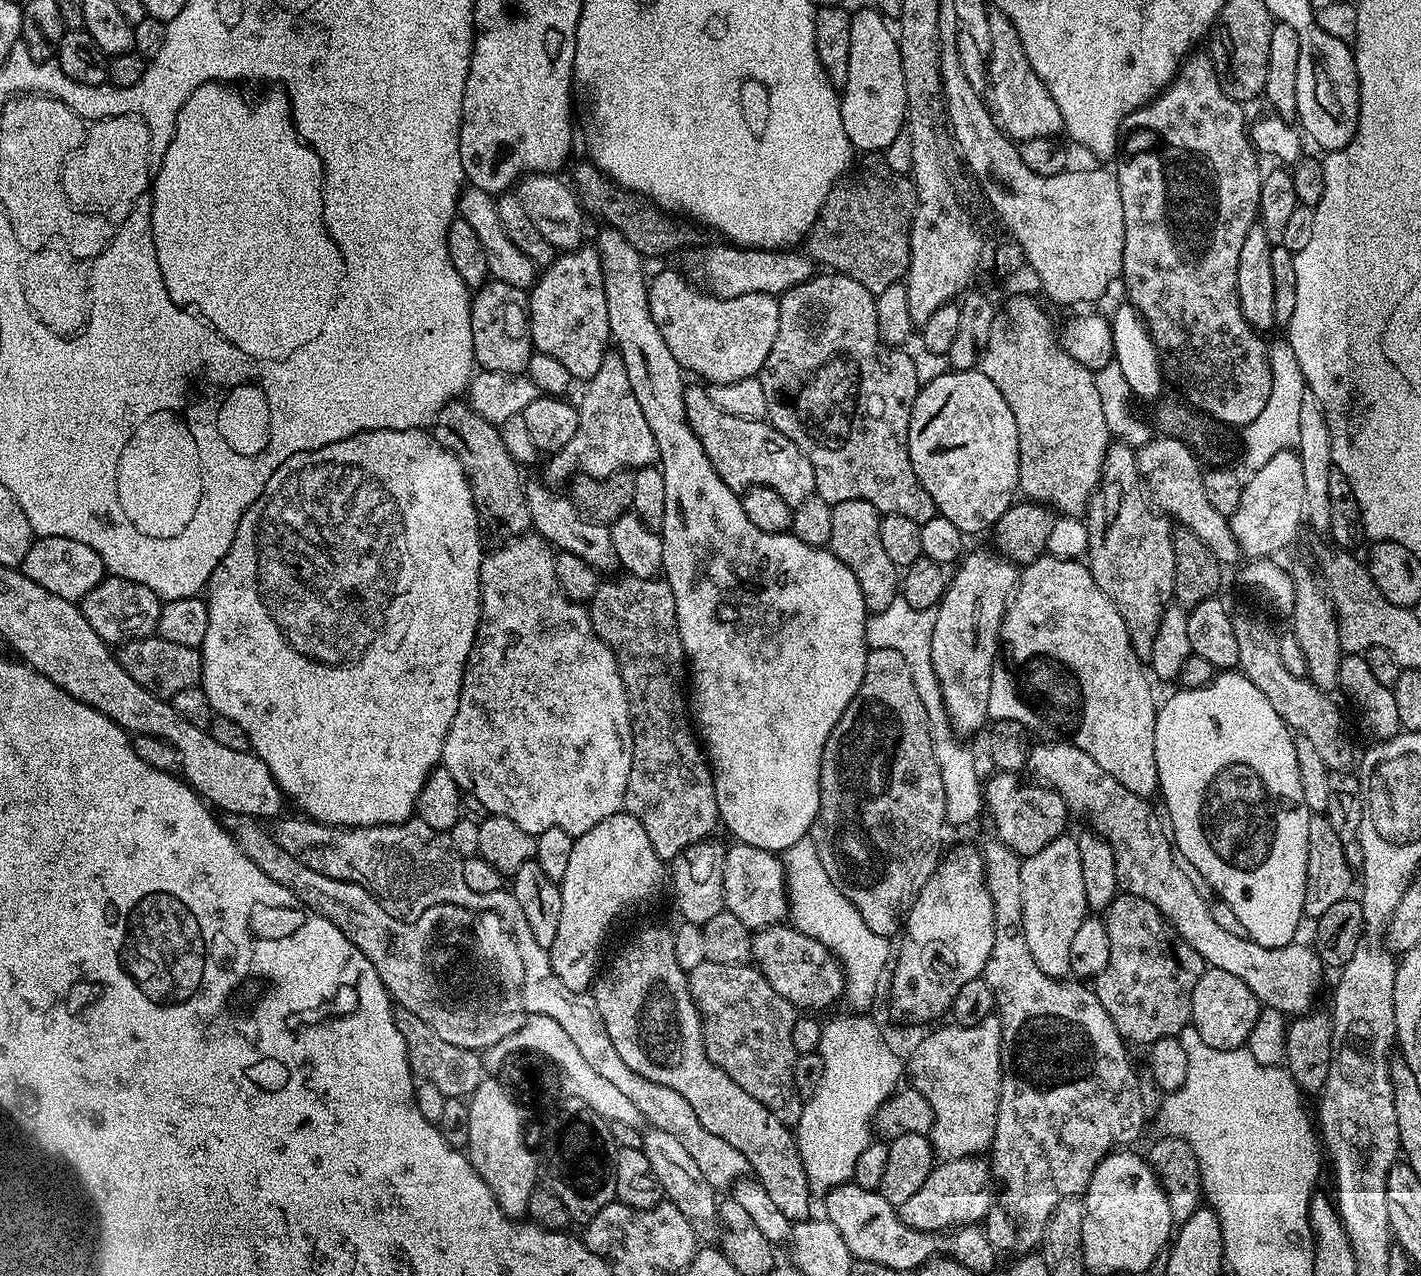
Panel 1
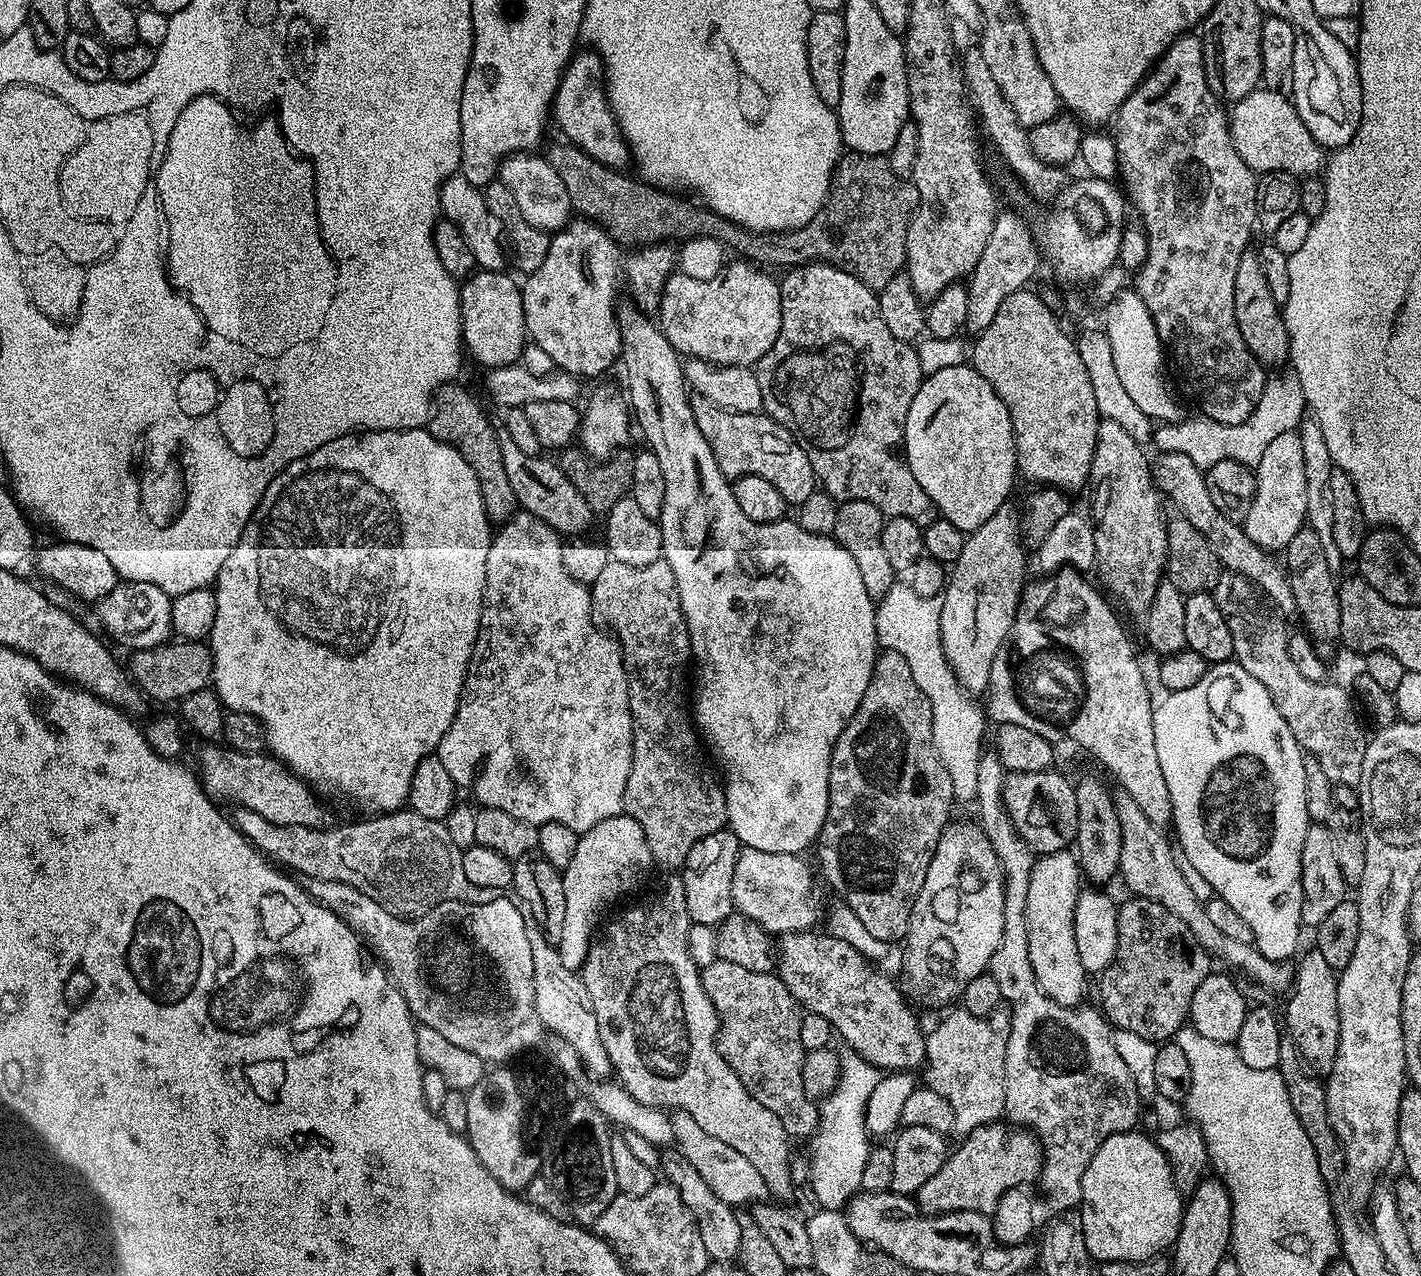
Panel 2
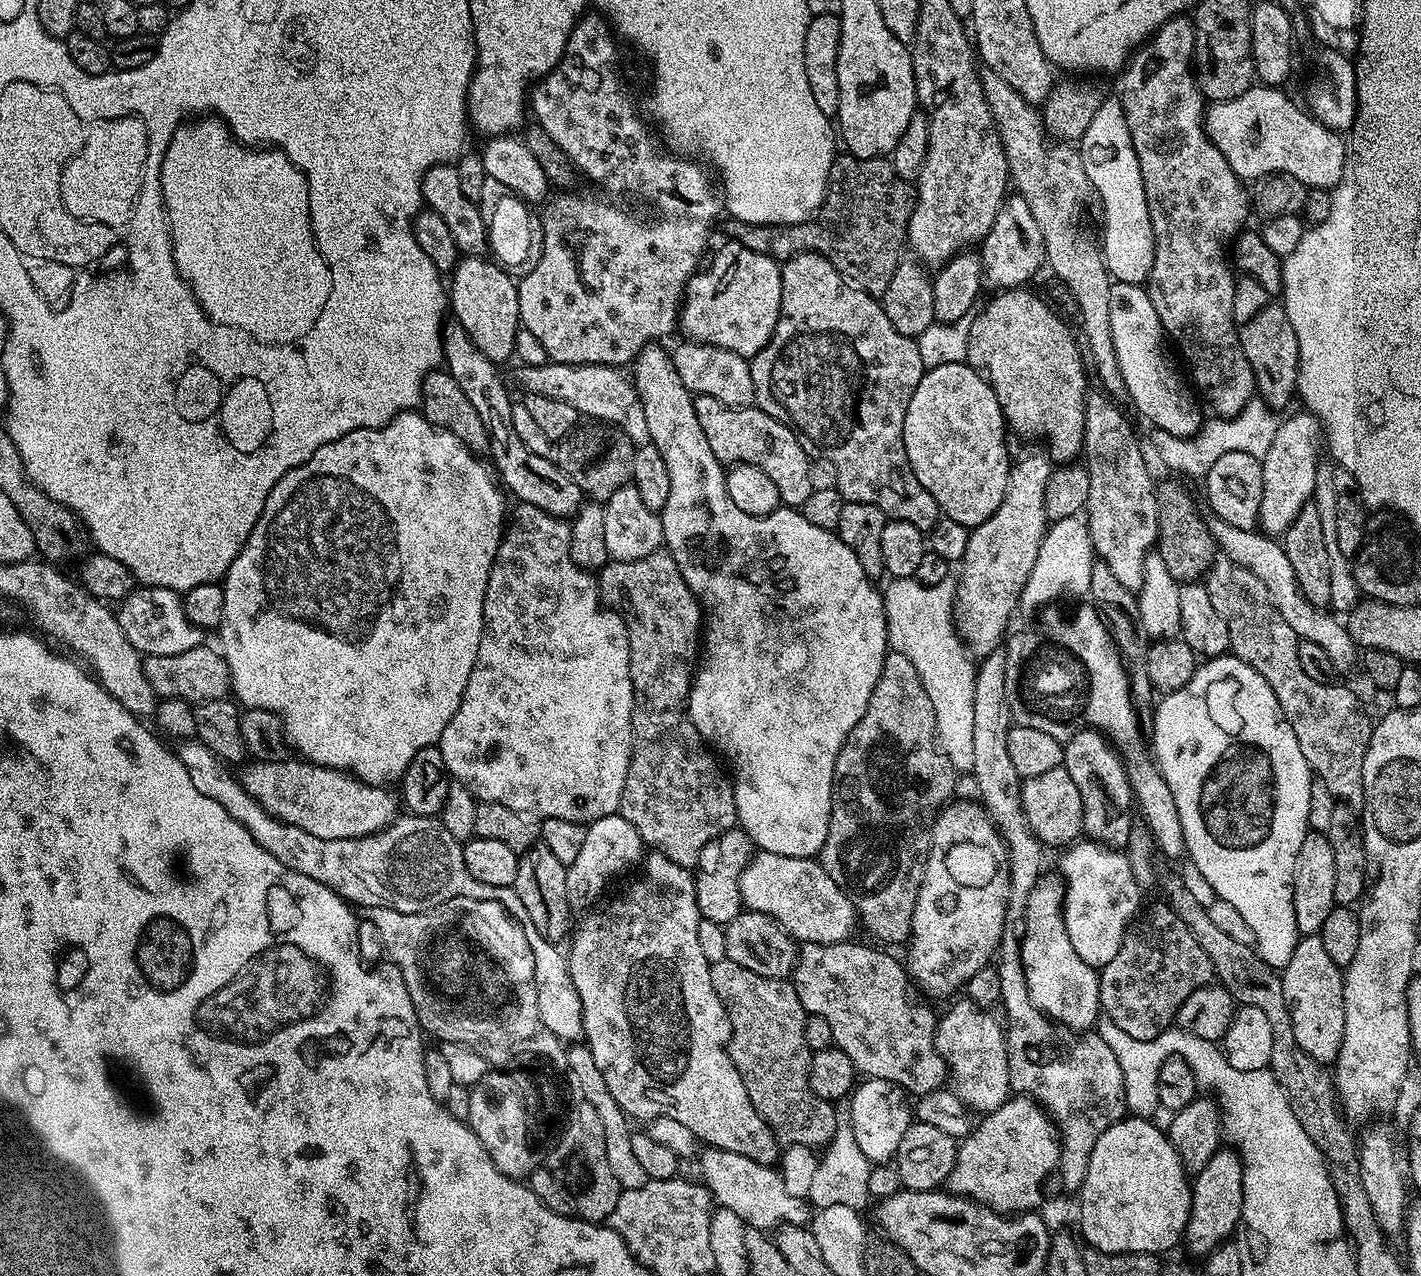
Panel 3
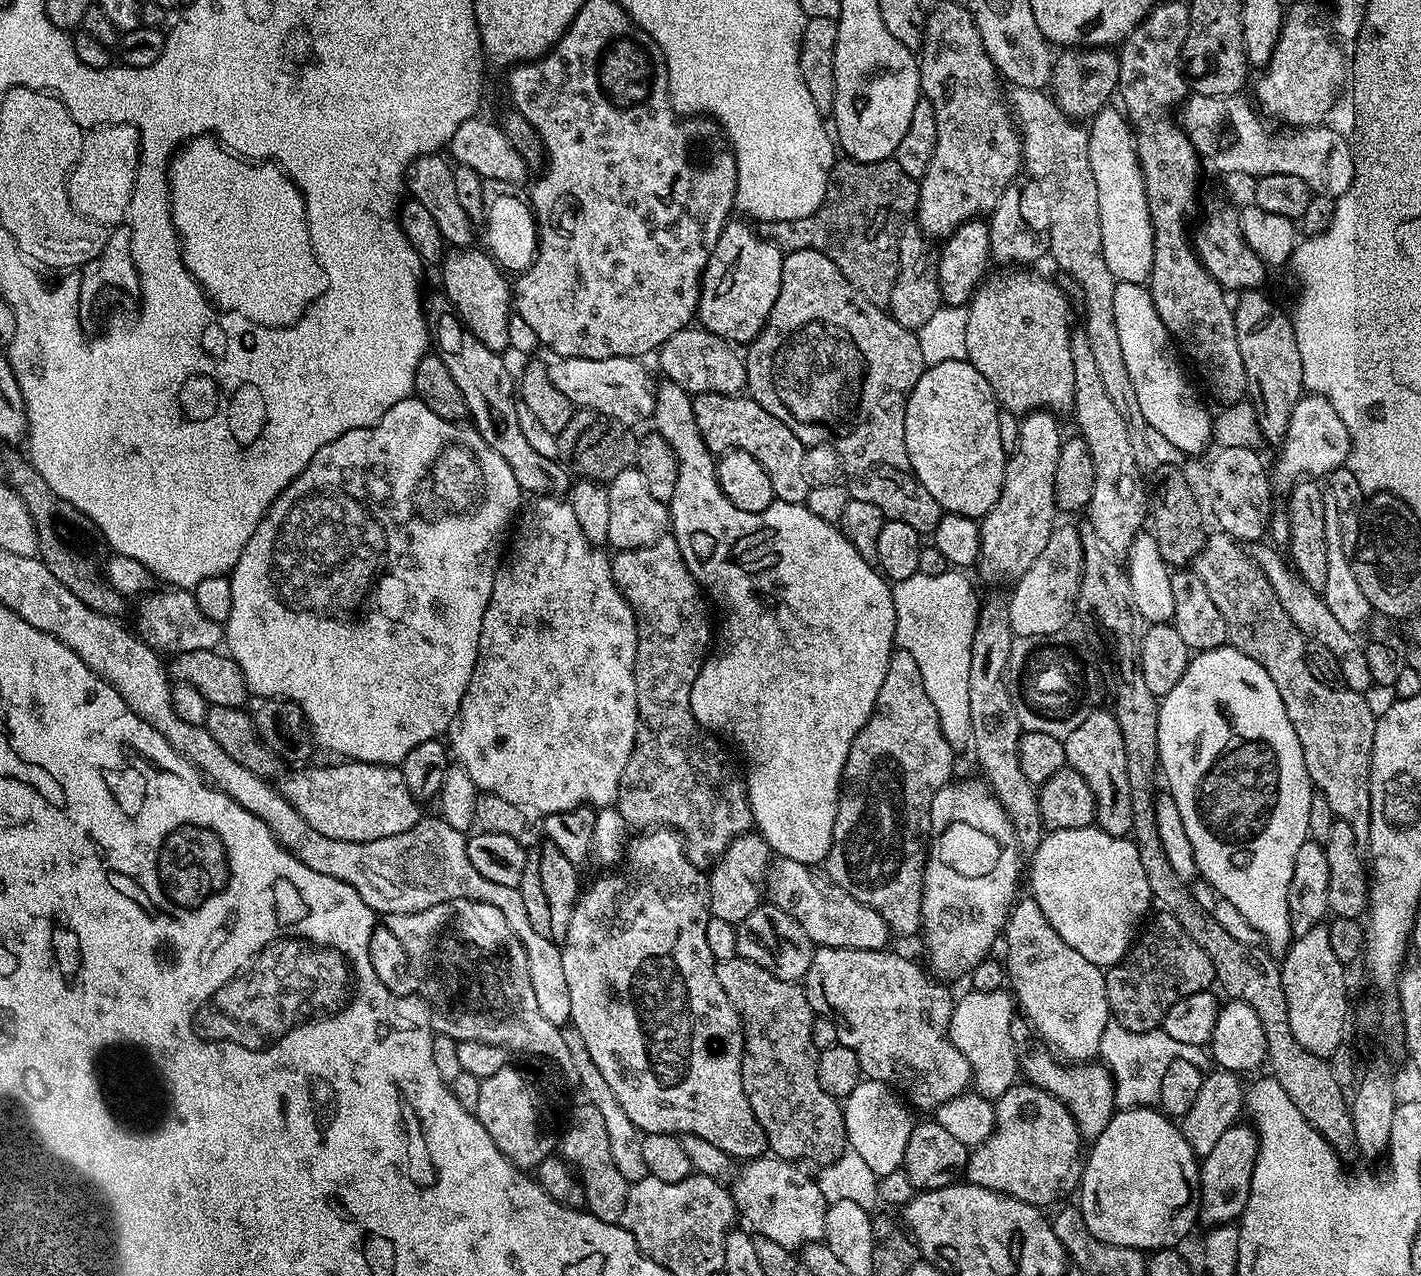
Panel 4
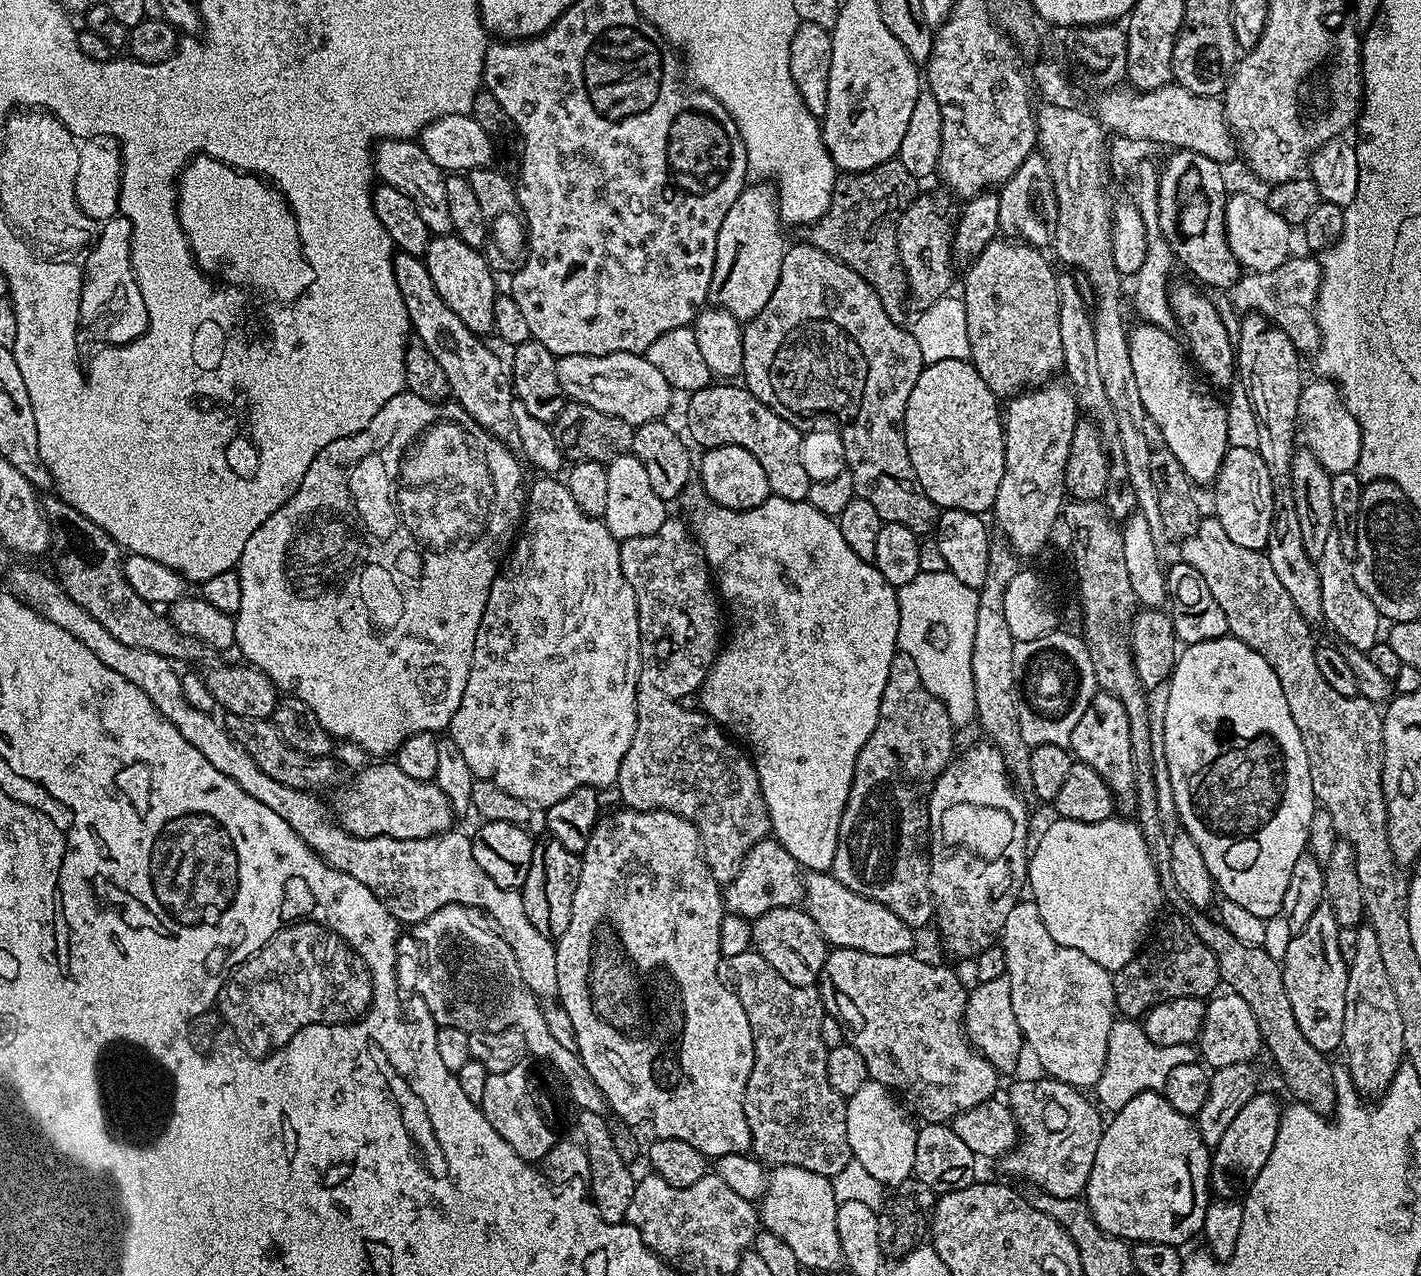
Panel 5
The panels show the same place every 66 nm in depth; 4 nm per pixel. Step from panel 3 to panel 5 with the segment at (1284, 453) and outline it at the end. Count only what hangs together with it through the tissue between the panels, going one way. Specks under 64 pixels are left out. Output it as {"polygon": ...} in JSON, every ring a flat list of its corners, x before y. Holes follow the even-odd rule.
{"polygon":[[1327,378,1309,379,1298,402,1298,421,1302,429,1302,440,1305,440,1307,451,1315,452,1322,466,1330,474,1337,472,1355,472,1360,457,1360,427,1346,406,1340,389]]}

